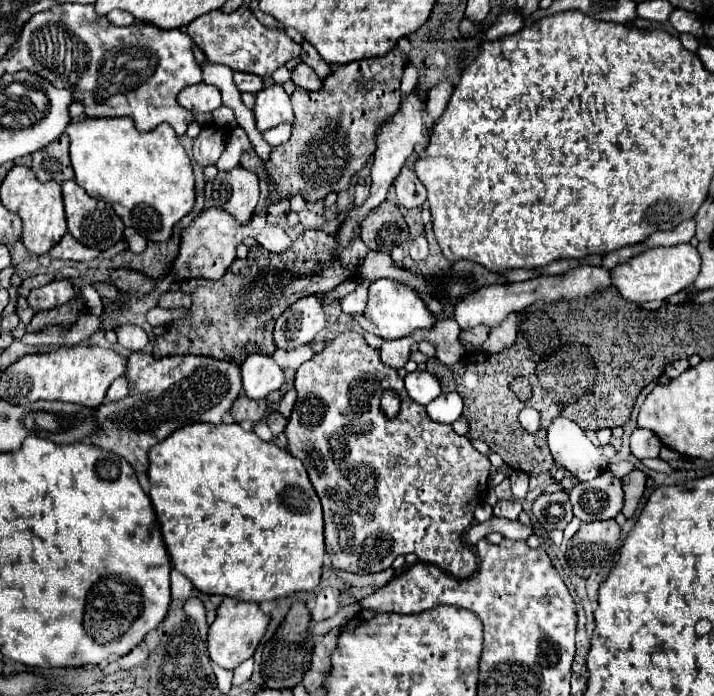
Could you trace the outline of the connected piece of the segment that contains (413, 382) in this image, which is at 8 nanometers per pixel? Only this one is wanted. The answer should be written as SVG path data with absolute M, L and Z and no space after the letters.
M413 371L405 377L405 389L409 397L421 405L427 405L441 393L439 381L427 371Z

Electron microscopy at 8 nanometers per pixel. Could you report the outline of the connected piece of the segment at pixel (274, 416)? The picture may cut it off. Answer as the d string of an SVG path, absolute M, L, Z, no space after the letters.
M271 413L269 417L267 417L267 425L269 425L269 429L271 429L271 433L273 433L273 437L277 437L279 433L283 433L283 429L285 429L285 425L287 425L287 421L285 421L285 417L281 415L281 413Z

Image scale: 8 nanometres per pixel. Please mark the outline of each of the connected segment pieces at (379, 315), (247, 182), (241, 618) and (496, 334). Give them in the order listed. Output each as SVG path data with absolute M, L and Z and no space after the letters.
M377 279L371 283L369 287L369 303L365 307L365 317L377 325L377 329L381 331L379 337L385 341L393 341L393 339L403 339L409 337L415 331L423 331L423 329L431 329L435 325L435 315L427 309L425 301L407 285L391 281L391 279Z
M237 165L231 171L219 171L213 181L213 205L229 211L239 223L251 219L259 201L259 177Z
M225 597L225 601L217 609L215 621L209 625L209 633L207 633L209 659L215 665L233 671L237 665L241 665L255 653L255 649L265 633L267 623L269 623L269 615L265 615L257 607L257 603L247 603L247 601L237 601L233 597Z
M511 313L501 325L497 325L489 339L483 343L483 351L487 353L501 353L503 349L511 347L517 339L517 323L519 323L519 313Z

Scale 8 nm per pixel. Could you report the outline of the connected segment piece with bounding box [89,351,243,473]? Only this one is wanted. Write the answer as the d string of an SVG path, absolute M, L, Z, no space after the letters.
M137 351L131 353L123 377L129 381L129 395L135 399L135 405L99 405L93 413L99 429L89 437L93 445L127 459L139 473L149 469L147 451L175 429L191 423L219 425L243 387L239 365L205 355L173 355L153 361L153 355Z

